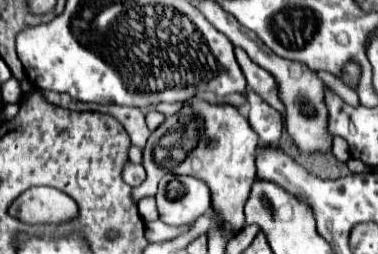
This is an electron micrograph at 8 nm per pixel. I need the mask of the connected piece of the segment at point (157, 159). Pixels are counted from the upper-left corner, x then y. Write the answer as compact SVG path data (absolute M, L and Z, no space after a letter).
M191 100L191 106L185 106L179 114L167 118L147 140L147 146L143 148L143 166L147 170L147 178L141 186L131 190L131 200L137 204L141 198L155 196L157 184L161 170L163 172L173 172L173 174L185 174L203 180L209 186L211 192L211 206L217 214L217 220L229 228L231 232L241 232L245 226L245 216L243 216L243 204L245 204L245 194L249 194L249 182L255 178L255 148L257 148L259 136L257 132L249 126L249 122L237 112L237 108L221 104L205 104L205 100Z

